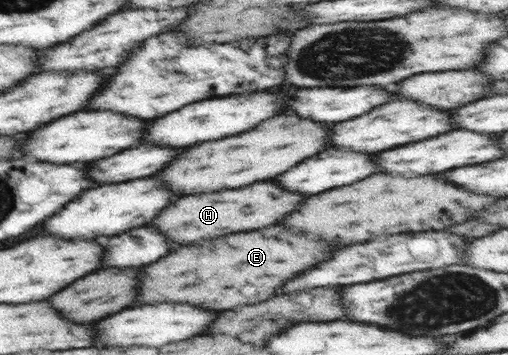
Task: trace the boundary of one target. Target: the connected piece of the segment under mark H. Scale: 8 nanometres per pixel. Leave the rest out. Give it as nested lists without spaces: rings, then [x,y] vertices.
[[[255,183],[243,189],[225,189],[219,193],[207,193],[207,195],[191,195],[181,197],[169,207],[159,213],[149,225],[161,231],[167,239],[175,243],[193,243],[203,237],[221,237],[227,233],[239,233],[239,231],[253,231],[267,225],[273,225],[281,221],[287,213],[291,213],[305,195],[289,193],[273,183]]]

